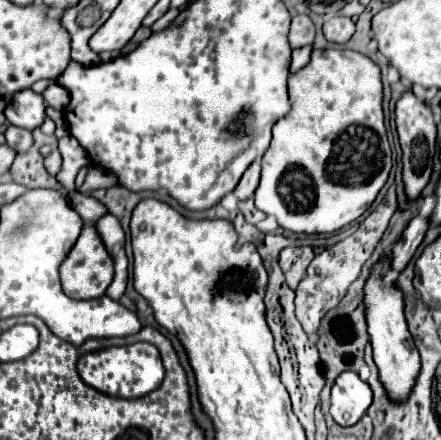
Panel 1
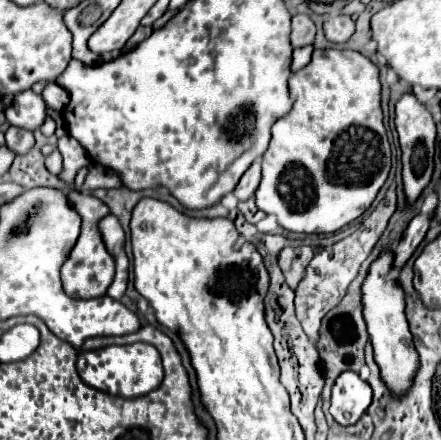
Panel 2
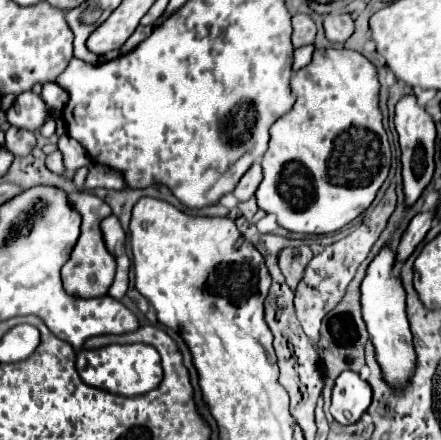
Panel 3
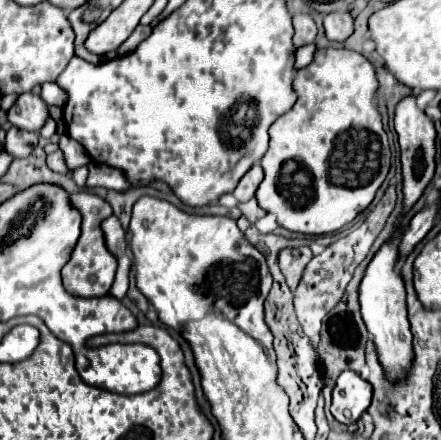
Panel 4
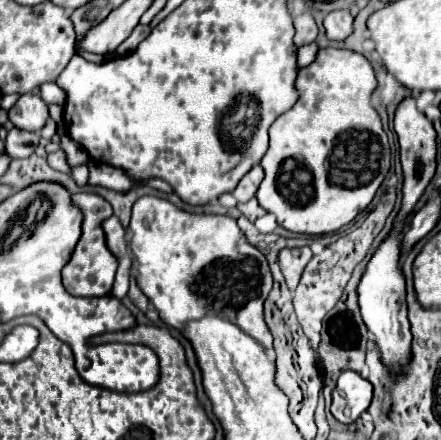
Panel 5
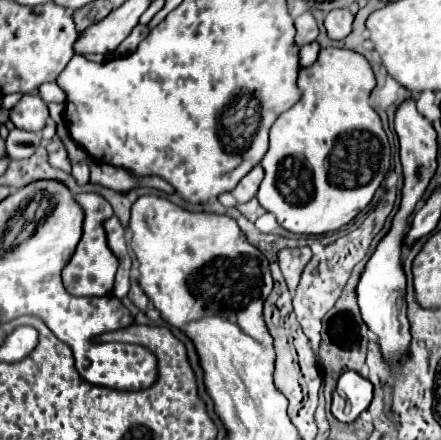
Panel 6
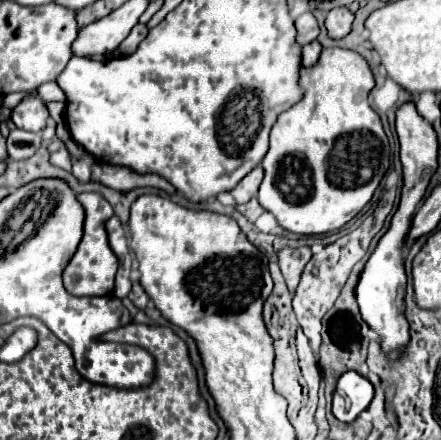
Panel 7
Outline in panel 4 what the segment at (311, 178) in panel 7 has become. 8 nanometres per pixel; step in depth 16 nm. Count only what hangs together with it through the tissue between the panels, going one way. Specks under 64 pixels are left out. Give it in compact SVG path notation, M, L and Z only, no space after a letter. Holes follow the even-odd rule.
M324 48L318 50L314 56L314 62L306 68L300 68L296 72L296 80L294 80L294 88L298 94L296 104L292 106L292 110L288 110L286 114L282 114L272 126L270 126L270 148L262 158L262 168L264 168L264 180L256 192L256 200L260 204L260 208L264 208L266 212L276 214L278 224L290 232L298 232L298 234L330 234L340 230L342 226L346 226L348 222L352 222L362 210L368 208L368 204L374 200L376 190L380 188L380 184L384 182L388 170L390 170L390 146L388 146L388 136L382 128L382 118L376 110L376 106L372 104L374 92L378 88L378 80L374 74L374 66L358 52L346 50L346 48Z

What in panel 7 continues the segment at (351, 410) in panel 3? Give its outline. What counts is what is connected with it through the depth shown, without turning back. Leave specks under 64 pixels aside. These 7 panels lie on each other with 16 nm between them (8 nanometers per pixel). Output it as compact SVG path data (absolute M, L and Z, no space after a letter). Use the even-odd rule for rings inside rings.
M348 370L340 376L338 386L334 390L332 414L340 422L352 422L362 410L370 406L372 398L374 398L374 386L370 384L370 380L354 370Z

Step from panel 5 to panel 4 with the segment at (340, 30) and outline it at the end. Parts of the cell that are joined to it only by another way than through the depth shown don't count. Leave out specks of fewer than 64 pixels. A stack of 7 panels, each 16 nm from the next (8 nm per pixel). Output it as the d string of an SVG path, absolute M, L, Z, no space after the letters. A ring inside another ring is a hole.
M342 10L342 12L332 12L324 18L324 28L326 28L326 36L328 40L334 40L334 42L344 42L352 32L354 32L354 26L352 26L354 18L348 10Z

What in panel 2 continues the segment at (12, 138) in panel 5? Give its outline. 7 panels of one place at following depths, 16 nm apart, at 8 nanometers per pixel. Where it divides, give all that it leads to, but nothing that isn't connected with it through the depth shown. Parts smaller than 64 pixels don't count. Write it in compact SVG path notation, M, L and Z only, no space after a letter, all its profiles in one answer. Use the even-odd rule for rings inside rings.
M10 126L5 133L6 146L16 154L16 156L24 156L32 150L32 146L36 144L34 134L31 131L24 130L15 126Z

